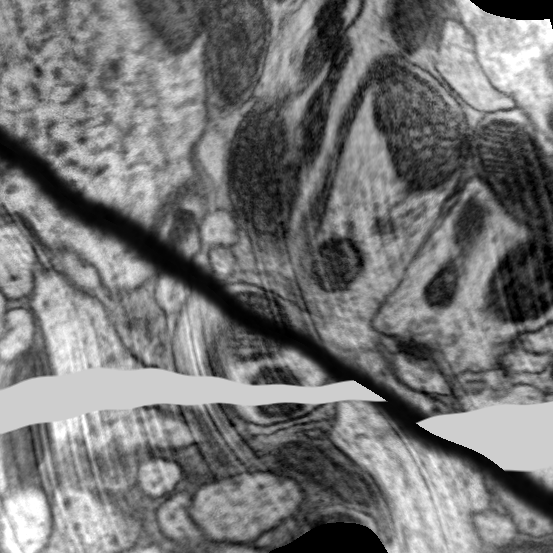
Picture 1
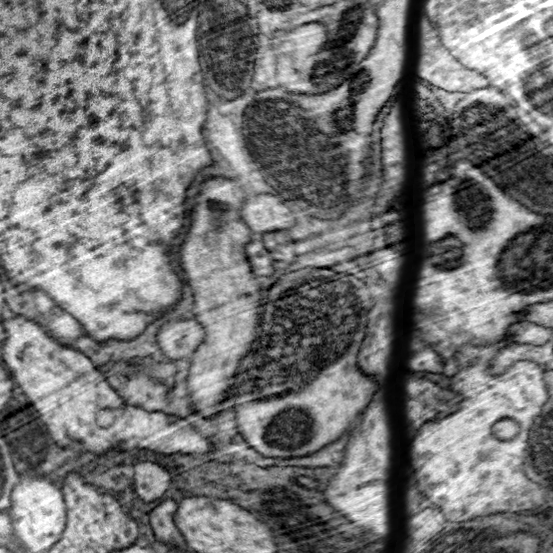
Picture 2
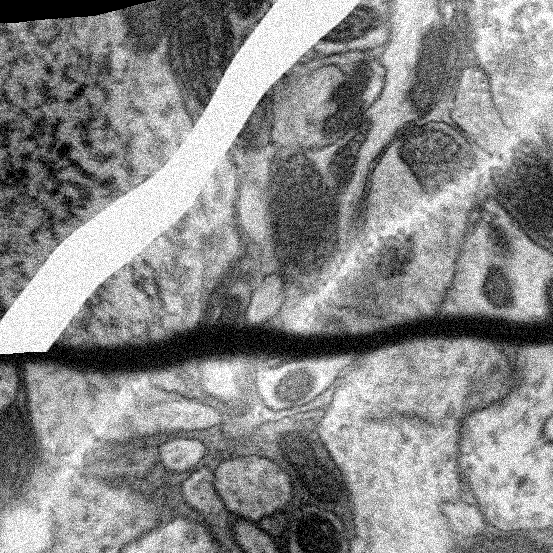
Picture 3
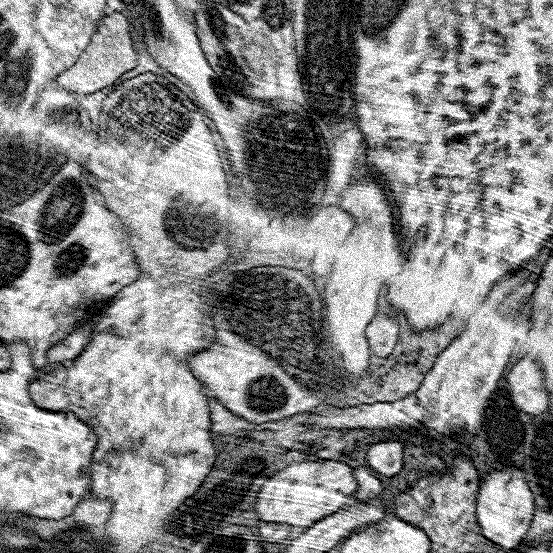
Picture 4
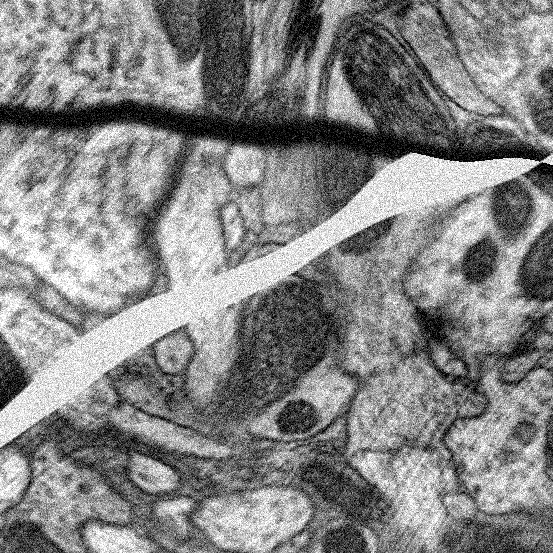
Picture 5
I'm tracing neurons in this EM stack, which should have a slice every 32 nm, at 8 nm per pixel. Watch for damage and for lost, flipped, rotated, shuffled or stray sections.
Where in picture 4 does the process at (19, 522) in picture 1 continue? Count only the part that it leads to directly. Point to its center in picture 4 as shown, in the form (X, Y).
(504, 504)

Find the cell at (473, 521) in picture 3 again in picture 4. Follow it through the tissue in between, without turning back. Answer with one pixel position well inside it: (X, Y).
(95, 513)

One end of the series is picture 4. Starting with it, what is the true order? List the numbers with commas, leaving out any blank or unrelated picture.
4, 5, 2, 1, 3

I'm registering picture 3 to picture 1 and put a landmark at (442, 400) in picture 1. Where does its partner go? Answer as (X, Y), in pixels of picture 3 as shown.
(507, 350)

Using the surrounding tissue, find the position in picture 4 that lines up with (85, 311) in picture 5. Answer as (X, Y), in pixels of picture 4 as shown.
(434, 333)

